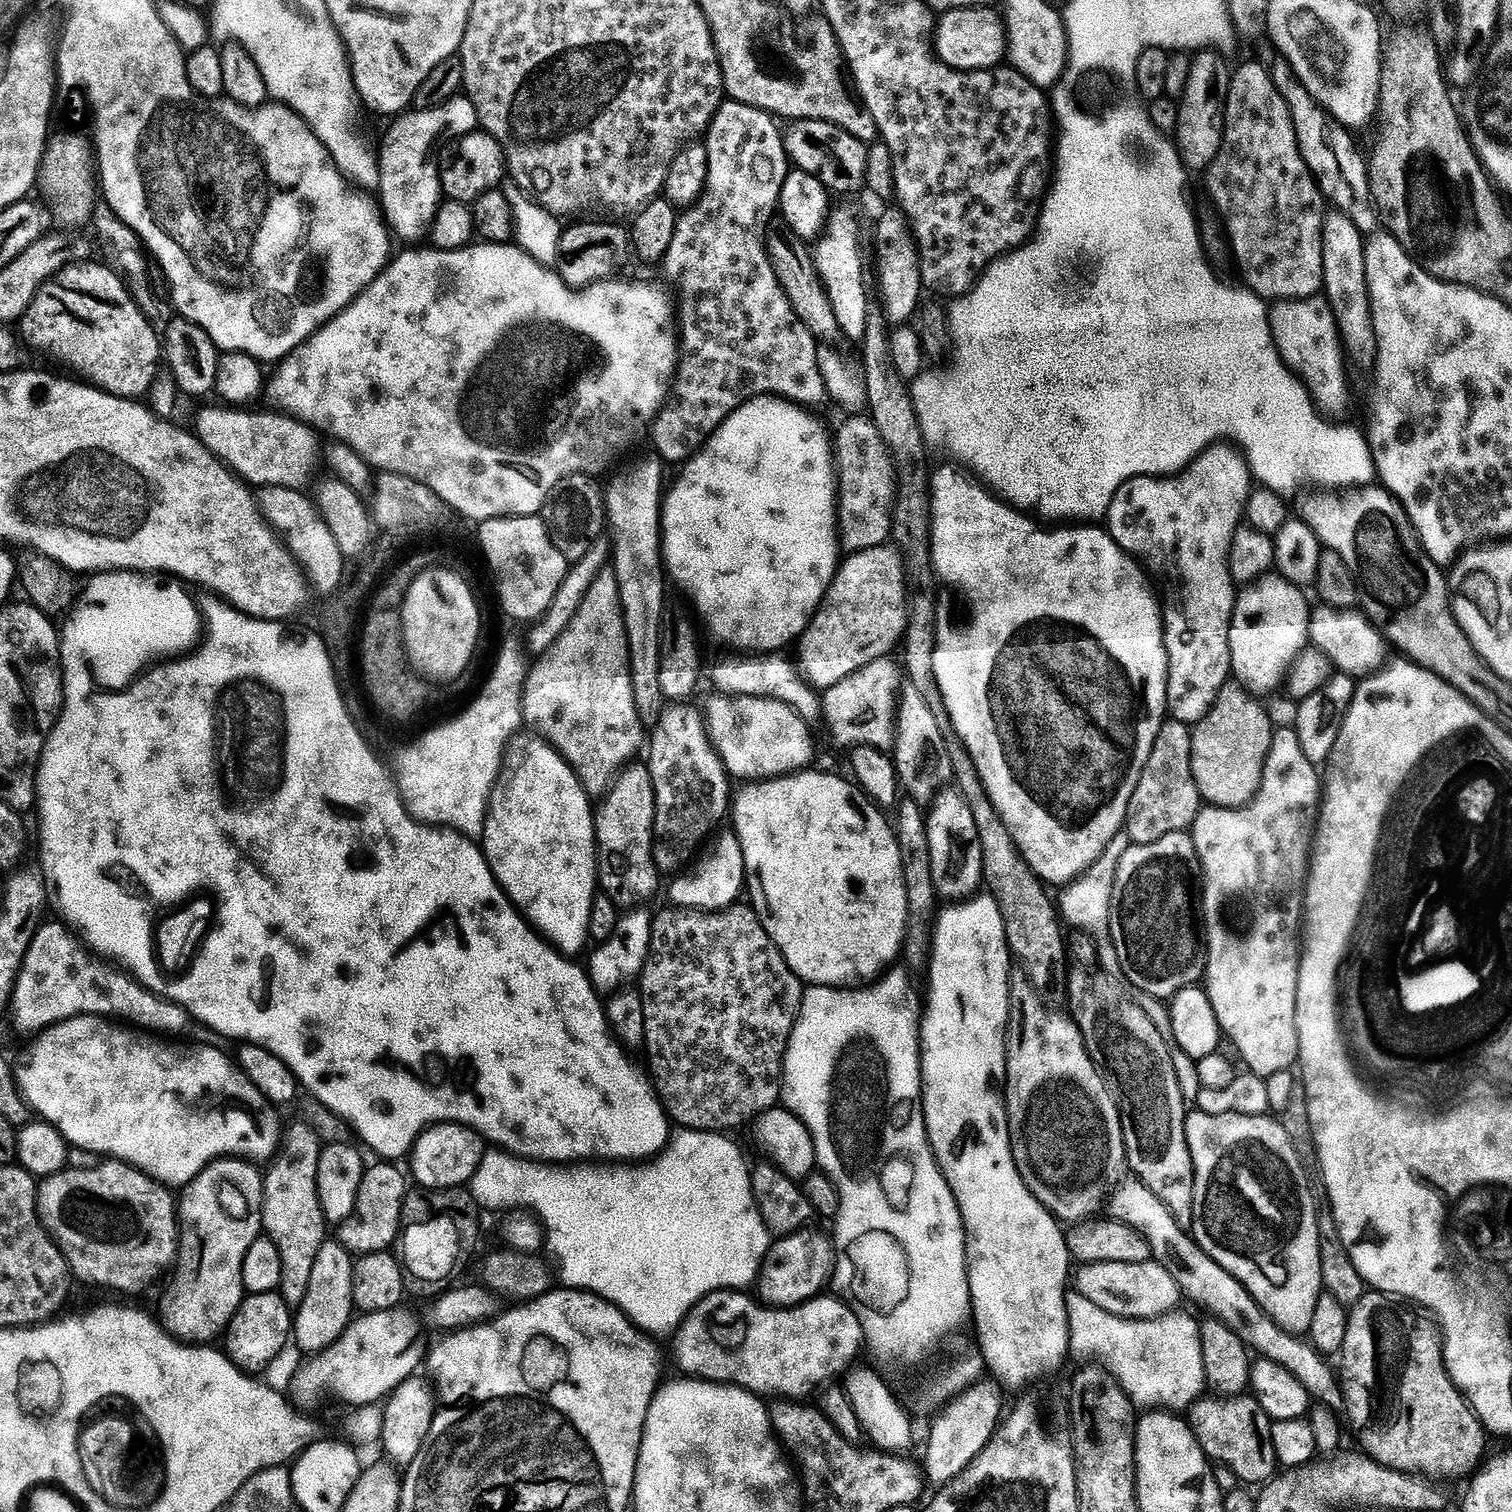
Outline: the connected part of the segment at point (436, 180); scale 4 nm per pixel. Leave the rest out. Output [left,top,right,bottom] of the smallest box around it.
[378,94,480,232]

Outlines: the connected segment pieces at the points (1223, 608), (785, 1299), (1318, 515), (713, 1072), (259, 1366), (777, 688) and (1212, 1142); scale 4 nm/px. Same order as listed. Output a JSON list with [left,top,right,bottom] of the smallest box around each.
[[1106,442,1254,726],[754,1230,836,1308],[1299,486,1426,558],[638,906,805,1133],[223,1291,294,1374],[712,654,821,722],[1186,1110,1324,1334]]

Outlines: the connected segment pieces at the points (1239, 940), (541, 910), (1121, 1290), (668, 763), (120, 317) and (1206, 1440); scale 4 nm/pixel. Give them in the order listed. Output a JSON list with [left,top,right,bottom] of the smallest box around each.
[[1190,752,1322,1078],[482,735,599,958],[1074,1262,1182,1320],[646,702,730,878],[18,263,162,400],[1186,1398,1278,1486]]

